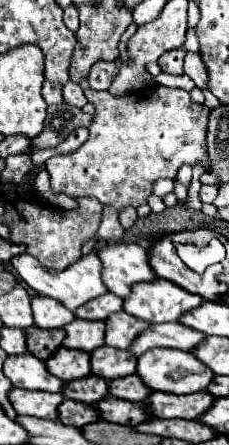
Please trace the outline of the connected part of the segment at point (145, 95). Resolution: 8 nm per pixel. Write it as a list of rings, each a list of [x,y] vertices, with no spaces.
[[[87,78],[79,86],[97,110],[89,126],[89,140],[75,152],[53,156],[45,162],[53,192],[63,192],[71,198],[95,196],[101,204],[111,204],[117,210],[125,206],[137,208],[151,196],[153,182],[157,178],[175,178],[181,164],[203,162],[205,170],[209,170],[205,134],[211,110],[205,104],[195,104],[189,92],[153,84],[117,98],[109,92],[91,90]]]

